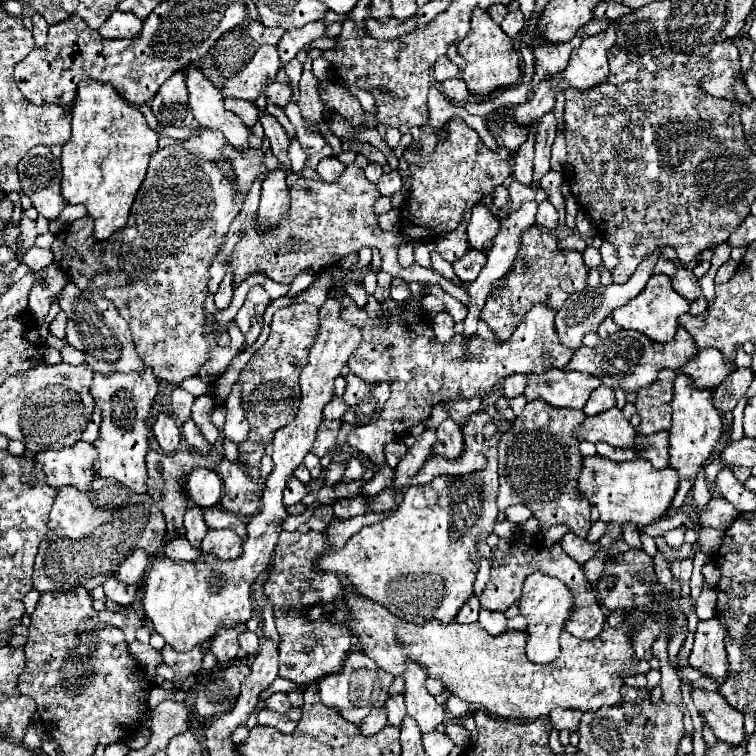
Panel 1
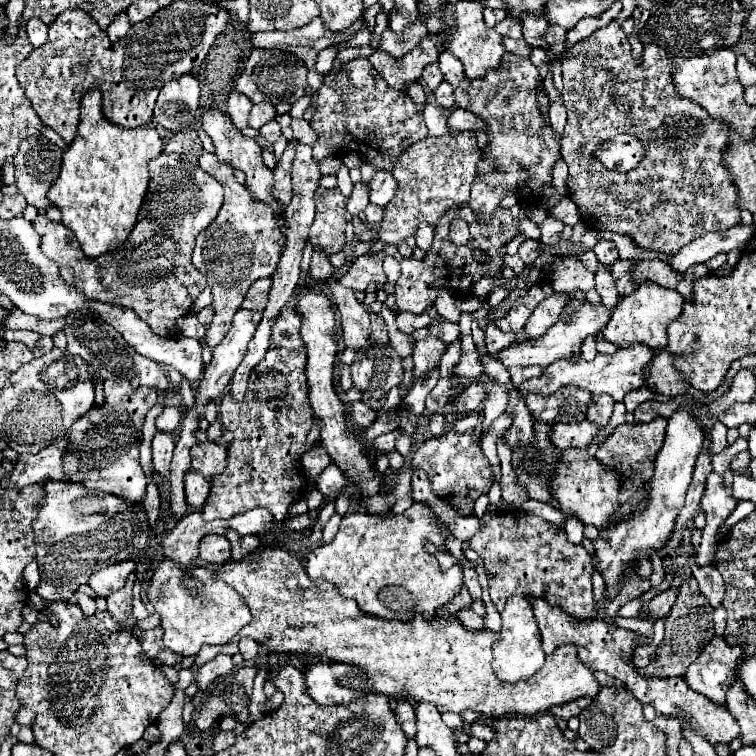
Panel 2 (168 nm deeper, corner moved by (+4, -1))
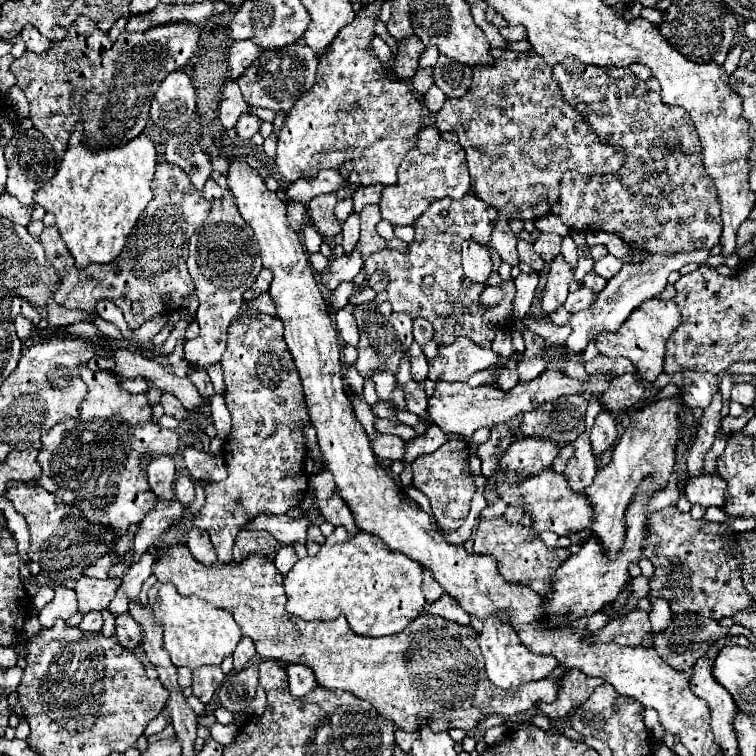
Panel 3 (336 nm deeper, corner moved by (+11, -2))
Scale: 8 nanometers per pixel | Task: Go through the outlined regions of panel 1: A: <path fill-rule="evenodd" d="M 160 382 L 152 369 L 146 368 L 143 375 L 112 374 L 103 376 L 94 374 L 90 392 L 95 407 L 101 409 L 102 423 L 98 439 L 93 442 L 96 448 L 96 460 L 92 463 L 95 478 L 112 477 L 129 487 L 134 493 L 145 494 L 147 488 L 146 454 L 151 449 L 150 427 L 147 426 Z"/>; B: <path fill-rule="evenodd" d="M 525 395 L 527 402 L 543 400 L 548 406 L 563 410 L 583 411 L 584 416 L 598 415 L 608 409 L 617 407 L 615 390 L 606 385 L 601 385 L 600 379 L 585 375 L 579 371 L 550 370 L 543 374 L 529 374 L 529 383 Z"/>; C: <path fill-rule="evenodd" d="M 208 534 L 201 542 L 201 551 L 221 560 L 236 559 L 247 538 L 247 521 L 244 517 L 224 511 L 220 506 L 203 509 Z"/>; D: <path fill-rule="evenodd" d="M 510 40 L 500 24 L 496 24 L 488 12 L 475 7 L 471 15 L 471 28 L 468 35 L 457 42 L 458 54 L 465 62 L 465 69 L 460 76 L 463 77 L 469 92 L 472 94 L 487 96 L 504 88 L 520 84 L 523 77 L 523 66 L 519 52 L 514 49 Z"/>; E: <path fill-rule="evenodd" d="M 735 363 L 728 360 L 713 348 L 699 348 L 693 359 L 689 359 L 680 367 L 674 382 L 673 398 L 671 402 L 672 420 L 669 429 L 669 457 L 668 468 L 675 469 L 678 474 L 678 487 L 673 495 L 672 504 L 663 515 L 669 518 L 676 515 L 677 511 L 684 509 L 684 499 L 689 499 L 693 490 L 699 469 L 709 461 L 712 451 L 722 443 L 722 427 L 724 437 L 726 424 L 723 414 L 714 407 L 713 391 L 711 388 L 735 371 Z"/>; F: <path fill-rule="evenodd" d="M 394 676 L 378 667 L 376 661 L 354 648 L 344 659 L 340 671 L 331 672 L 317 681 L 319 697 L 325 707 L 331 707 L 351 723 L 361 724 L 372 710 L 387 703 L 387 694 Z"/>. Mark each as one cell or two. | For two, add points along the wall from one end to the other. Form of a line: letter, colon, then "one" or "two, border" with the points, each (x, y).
A: one
B: two, border (600, 383), (589, 395), (581, 410)
C: two, border (209, 528), (229, 528), (242, 540)
D: one
E: two, border (678, 373), (682, 373), (691, 385), (699, 389), (710, 389)
F: one

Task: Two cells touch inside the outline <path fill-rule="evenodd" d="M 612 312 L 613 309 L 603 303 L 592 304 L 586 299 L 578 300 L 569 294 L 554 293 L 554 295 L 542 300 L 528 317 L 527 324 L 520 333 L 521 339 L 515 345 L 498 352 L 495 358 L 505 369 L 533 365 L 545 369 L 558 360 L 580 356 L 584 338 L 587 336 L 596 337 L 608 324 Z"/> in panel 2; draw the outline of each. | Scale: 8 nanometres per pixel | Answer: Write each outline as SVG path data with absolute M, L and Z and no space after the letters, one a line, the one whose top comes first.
M554 293L554 295L542 300L531 316L528 317L527 324L521 330L520 338L523 341L533 341L544 335L548 328L559 320L560 312L568 303L572 295L565 293Z
M571 297L564 306L563 312L559 314L559 320L552 324L548 331L540 336L539 339L533 341L523 341L520 339L515 345L511 345L505 350L501 350L495 355L495 358L505 367L505 369L512 369L513 367L525 366L541 366L545 369L552 363L558 360L571 359L574 356L580 356L582 352L582 342L587 336L597 336L601 332L613 312L609 306L605 304L592 304L588 300L578 300L578 298Z

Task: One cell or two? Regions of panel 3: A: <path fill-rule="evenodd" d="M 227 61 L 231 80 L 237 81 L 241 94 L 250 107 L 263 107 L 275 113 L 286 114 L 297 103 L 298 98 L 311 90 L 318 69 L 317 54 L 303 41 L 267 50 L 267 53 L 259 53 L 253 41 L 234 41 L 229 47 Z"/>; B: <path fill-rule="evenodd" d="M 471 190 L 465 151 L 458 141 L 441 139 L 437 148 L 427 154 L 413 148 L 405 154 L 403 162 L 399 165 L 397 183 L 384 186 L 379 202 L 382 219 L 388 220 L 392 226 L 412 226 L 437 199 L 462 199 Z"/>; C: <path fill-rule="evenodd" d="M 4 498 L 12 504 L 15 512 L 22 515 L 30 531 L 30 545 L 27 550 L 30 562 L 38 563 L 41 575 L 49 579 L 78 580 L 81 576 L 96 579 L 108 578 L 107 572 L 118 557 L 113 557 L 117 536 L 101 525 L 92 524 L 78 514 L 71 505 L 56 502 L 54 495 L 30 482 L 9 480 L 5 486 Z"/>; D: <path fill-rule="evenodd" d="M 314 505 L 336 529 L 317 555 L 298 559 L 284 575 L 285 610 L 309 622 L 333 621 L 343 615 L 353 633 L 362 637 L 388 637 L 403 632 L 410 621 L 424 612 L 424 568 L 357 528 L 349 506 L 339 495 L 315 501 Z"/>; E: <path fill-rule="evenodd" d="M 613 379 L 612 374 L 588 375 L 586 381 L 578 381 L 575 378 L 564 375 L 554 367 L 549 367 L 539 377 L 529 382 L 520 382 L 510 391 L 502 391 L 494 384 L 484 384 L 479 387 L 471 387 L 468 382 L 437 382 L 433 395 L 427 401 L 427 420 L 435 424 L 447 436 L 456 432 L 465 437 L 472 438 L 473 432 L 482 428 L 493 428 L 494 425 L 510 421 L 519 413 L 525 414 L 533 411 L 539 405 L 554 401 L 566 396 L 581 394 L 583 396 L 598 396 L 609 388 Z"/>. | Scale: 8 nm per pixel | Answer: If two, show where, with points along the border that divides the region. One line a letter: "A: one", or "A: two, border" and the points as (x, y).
A: two, border (259, 53), (257, 58), (235, 79)
B: one
C: two, border (111, 553), (105, 553), (89, 564), (82, 571), (83, 575)
D: two, border (336, 528), (343, 526), (352, 535), (359, 529)
E: one

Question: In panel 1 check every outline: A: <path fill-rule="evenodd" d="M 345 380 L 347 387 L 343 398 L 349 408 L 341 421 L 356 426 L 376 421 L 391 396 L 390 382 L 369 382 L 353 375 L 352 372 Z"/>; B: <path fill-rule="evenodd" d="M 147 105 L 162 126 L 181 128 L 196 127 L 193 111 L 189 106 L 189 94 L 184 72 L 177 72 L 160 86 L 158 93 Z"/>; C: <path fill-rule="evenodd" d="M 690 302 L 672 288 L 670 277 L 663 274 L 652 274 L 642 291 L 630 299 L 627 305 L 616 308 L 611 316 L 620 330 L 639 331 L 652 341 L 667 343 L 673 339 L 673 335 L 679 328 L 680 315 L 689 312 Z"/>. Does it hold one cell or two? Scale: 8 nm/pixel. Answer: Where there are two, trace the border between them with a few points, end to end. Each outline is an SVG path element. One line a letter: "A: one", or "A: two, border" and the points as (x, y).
A: one
B: one
C: one

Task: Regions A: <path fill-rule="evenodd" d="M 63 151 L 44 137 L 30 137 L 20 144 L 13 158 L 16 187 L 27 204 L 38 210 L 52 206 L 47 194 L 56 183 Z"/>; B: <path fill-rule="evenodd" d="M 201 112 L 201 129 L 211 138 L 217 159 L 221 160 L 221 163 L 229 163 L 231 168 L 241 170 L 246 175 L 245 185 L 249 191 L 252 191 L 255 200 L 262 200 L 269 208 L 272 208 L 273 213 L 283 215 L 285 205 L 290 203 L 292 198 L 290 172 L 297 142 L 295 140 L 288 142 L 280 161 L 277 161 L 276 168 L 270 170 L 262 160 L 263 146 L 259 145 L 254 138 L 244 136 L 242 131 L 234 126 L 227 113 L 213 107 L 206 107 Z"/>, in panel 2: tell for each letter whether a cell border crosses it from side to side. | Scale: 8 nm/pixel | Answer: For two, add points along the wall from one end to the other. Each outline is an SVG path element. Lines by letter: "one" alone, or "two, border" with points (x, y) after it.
A: one
B: two, border (273, 170), (273, 183), (270, 192), (278, 202), (284, 205)

